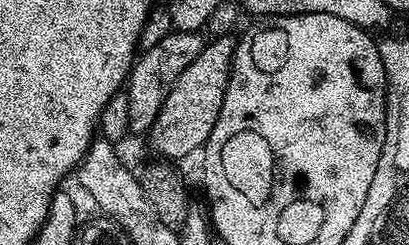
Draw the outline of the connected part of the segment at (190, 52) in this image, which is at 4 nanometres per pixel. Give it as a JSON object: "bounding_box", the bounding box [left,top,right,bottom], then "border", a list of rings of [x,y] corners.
{"bounding_box":[124,31,204,134],"border":[[[172,31],[167,37],[160,39],[160,43],[156,43],[150,49],[142,49],[137,54],[134,64],[130,66],[130,76],[124,86],[124,92],[128,95],[128,123],[131,134],[149,134],[156,115],[160,115],[164,99],[168,99],[168,91],[172,91],[176,79],[180,79],[184,67],[188,67],[188,63],[192,63],[192,59],[200,55],[204,44],[202,36],[201,32]]]}

